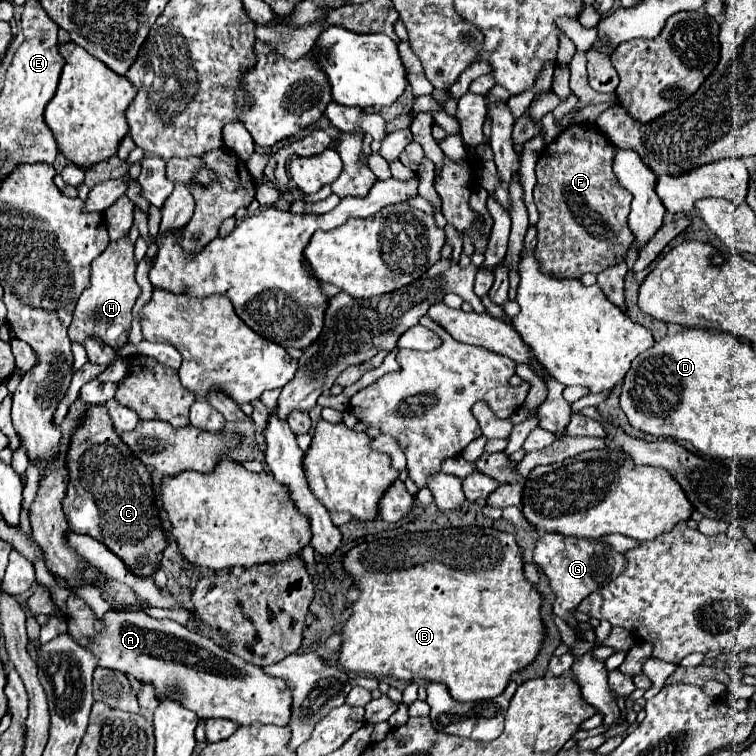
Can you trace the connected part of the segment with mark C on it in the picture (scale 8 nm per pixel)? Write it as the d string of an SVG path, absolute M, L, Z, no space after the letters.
M88 406L88 418L72 432L66 470L68 490L62 506L70 530L106 544L134 574L152 576L158 568L158 554L166 546L154 506L152 480L140 460L134 464L134 454L114 432L106 406Z

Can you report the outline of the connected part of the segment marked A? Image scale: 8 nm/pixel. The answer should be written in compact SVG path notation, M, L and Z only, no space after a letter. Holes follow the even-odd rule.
M70 594L66 600L66 624L68 634L84 648L88 648L98 658L100 668L118 670L126 676L132 676L140 682L150 682L156 696L180 700L188 710L192 710L200 720L208 718L229 719L236 724L280 724L286 726L290 722L290 704L292 696L282 678L272 678L262 672L262 668L244 662L240 656L230 654L228 650L222 650L212 640L188 630L186 626L174 622L174 620L156 620L150 618L144 612L128 612L128 610L108 610L104 616L96 616L94 610L76 594ZM96 624L102 624L102 630L96 632Z

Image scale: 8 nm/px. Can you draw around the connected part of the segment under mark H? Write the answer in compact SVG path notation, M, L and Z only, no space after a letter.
M128 240L110 242L110 246L100 254L100 258L92 262L90 286L78 298L78 304L74 308L74 320L68 330L72 342L84 344L84 340L90 336L104 340L104 344L112 348L124 346L128 342L132 324L132 306L140 296L140 286L134 280L136 262L132 248L134 246Z

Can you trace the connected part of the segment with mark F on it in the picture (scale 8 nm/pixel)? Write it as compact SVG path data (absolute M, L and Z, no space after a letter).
M588 124L568 126L554 142L550 142L542 150L536 164L538 182L534 186L534 202L540 212L540 220L536 224L538 246L534 250L534 256L544 274L550 274L560 280L570 276L580 278L586 272L598 274L626 260L626 254L634 242L634 234L628 226L632 194L620 186L612 172L612 152L614 146L606 138L606 134L600 132L596 126Z

